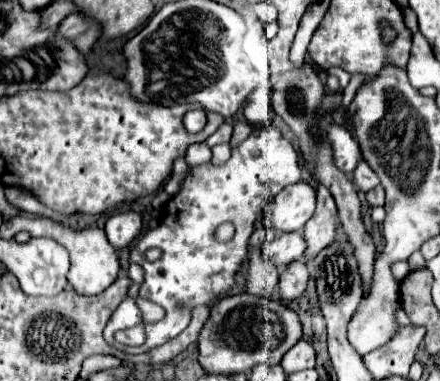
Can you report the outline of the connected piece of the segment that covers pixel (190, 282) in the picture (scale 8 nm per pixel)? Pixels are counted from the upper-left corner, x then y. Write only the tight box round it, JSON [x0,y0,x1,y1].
[105,124,301,354]

